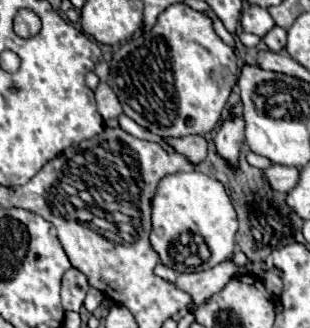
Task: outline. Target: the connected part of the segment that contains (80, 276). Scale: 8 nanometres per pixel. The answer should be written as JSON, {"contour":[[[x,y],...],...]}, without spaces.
{"contour":[[[69,268],[63,274],[63,284],[61,284],[63,308],[71,310],[71,312],[79,312],[87,290],[89,290],[89,282],[87,282],[85,274],[79,272],[77,268]]]}

